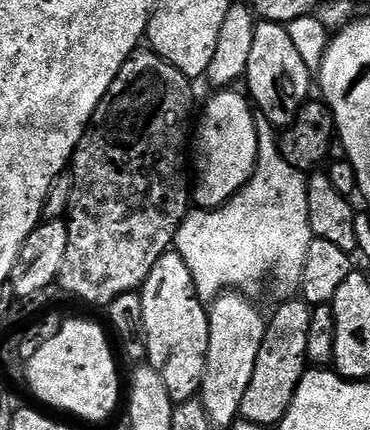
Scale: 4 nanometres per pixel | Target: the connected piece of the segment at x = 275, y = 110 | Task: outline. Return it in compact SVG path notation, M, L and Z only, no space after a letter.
M267 20L257 21L246 75L247 82L247 93L255 109L272 121L273 127L276 128L290 125L305 102L309 101L311 94L308 93L314 90L314 74L302 61L298 48L294 48L294 40L290 40L287 25Z

